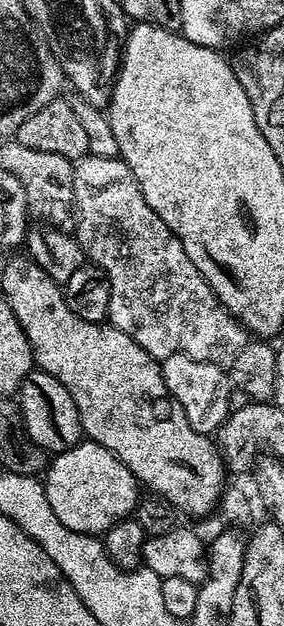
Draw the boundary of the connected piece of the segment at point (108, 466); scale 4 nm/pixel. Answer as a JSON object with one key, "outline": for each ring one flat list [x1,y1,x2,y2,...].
{"outline":[[82,439,78,445,56,454,48,462,48,468,43,473,43,484,47,503,51,503,51,511,55,511,55,519,76,533,103,535,115,523,126,520,136,510,139,502,139,482,132,471,114,453,107,451,107,447,88,439]]}

